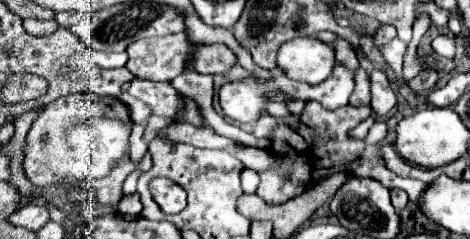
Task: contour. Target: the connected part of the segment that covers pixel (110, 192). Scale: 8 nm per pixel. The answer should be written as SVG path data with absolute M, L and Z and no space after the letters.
M150 152L144 154L144 158L140 162L132 162L128 156L124 156L112 170L108 176L100 178L100 180L90 180L88 184L94 188L96 196L100 202L104 204L116 204L122 198L122 184L126 180L128 174L136 170L146 171L152 167L152 158Z

